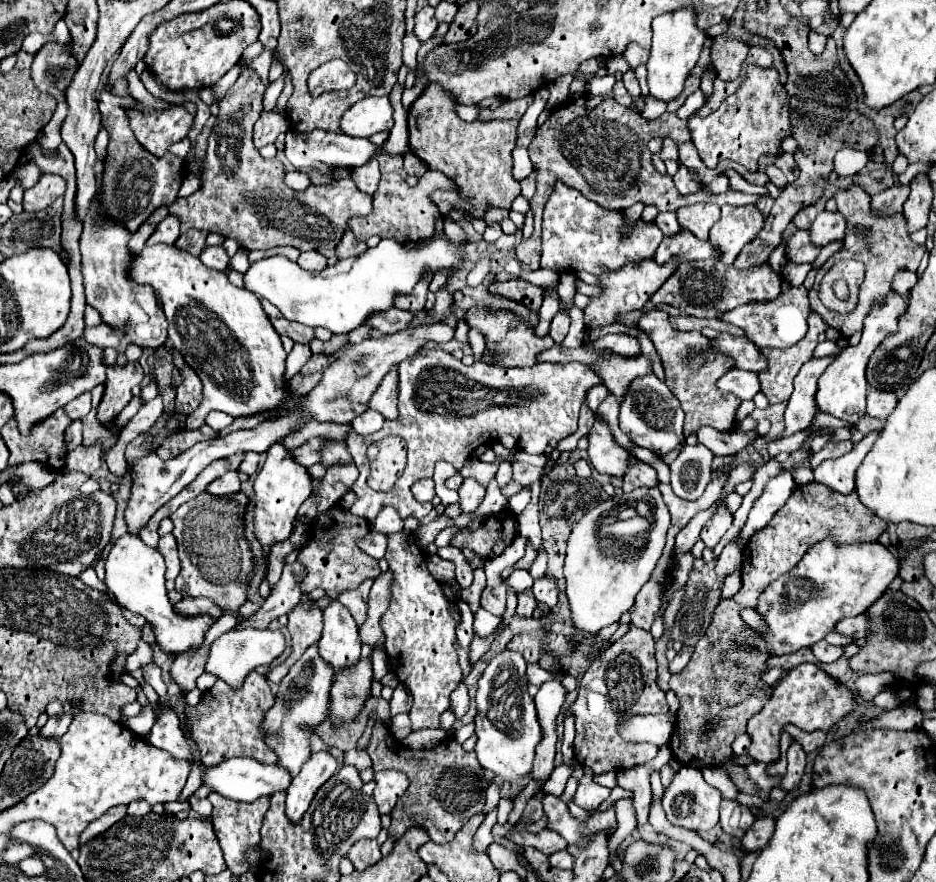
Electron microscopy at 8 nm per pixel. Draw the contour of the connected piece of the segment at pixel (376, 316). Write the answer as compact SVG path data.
M387 309L381 313L373 313L373 317L369 317L369 321L365 321L365 323L379 329L383 335L395 333L395 331L405 329L411 323L411 313L399 311L399 309Z

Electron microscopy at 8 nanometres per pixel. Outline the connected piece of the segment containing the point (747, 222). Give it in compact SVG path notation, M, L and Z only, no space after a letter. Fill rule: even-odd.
M741 205L721 207L721 219L717 225L713 225L709 233L709 241L721 249L721 261L725 265L731 265L745 243L749 243L757 233L761 231L765 223L763 213L757 209L757 205Z

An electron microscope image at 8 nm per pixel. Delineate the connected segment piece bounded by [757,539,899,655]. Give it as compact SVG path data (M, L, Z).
M833 539L819 541L793 571L773 581L759 597L757 613L769 623L769 633L761 633L769 653L785 655L815 645L833 631L839 619L861 615L887 591L897 575L897 557L877 541L861 541L861 545L837 545Z

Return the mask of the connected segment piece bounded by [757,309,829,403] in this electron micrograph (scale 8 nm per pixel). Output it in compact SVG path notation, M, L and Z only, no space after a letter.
M813 309L809 311L807 323L809 323L807 335L799 343L795 343L793 349L761 349L769 365L757 375L759 375L761 391L767 395L771 403L789 401L793 393L795 375L799 373L801 365L813 357L813 351L817 347L817 335L829 329L823 317L819 317L819 313L815 313Z

